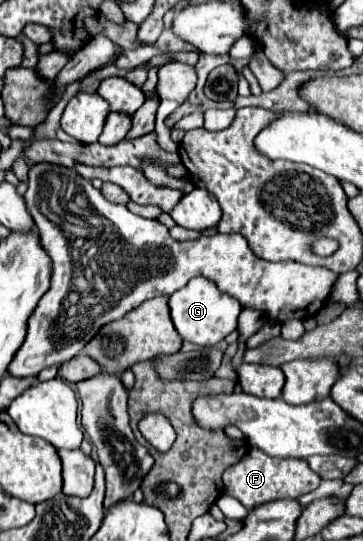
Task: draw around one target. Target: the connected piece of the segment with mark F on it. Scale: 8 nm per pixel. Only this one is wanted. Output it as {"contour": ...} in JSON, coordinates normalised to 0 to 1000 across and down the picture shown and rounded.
{"contour":[[[711,828],[683,832],[683,839],[661,847],[661,854],[628,861],[617,869],[612,887],[617,887],[623,913],[650,921],[683,943],[694,943],[711,932],[766,924],[766,921],[821,921],[832,913],[848,913],[848,909],[871,906],[876,895],[882,895],[876,876],[865,876],[848,865],[843,850],[826,850],[826,847],[755,847],[755,843],[727,839]]]}

